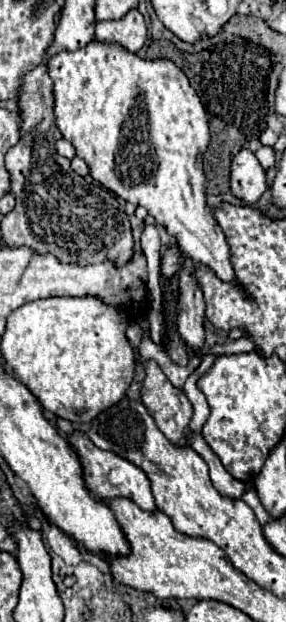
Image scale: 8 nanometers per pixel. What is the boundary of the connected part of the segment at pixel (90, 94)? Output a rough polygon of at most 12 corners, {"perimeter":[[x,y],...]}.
{"perimeter":[[92,40],[50,56],[56,128],[194,264],[238,282],[186,74]]}

